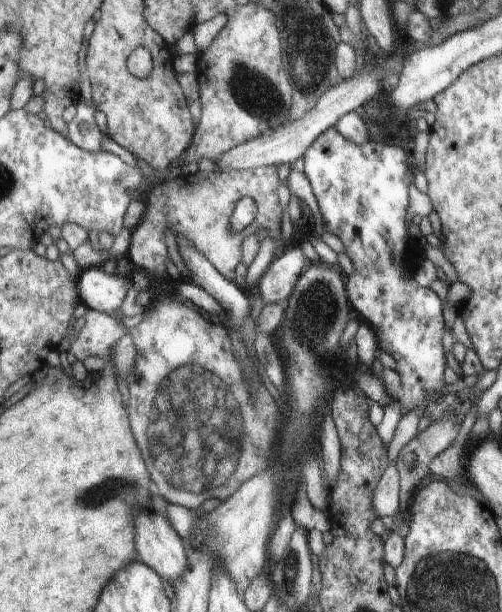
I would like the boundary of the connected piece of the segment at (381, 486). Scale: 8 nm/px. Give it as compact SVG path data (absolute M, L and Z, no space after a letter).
M389 462L389 466L385 468L383 476L377 482L377 488L373 492L373 506L379 514L379 518L383 516L393 516L399 508L399 492L401 492L401 476L397 470L395 462Z

